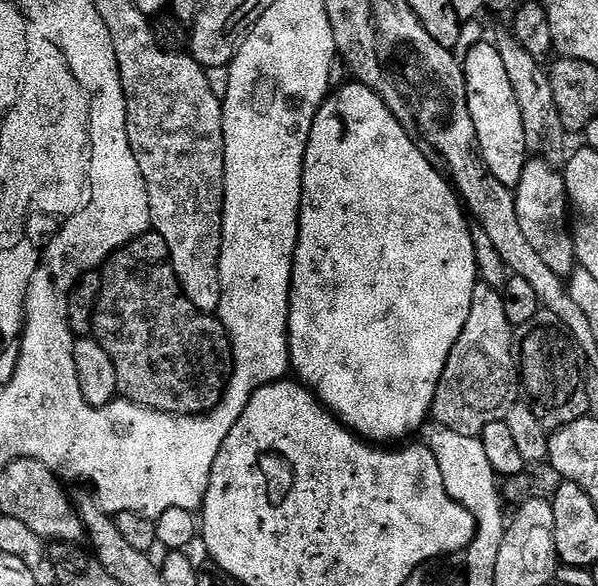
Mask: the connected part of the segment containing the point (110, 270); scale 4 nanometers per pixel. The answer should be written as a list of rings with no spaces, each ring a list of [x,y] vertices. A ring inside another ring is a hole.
[[[154,231],[143,233],[108,257],[101,272],[103,290],[95,308],[93,337],[101,347],[105,347],[105,355],[113,359],[118,396],[142,409],[176,417],[197,417],[217,408],[223,402],[223,390],[231,380],[231,371],[235,367],[231,336],[218,316],[202,313],[193,307],[193,303],[189,303],[171,266],[165,239]]]

